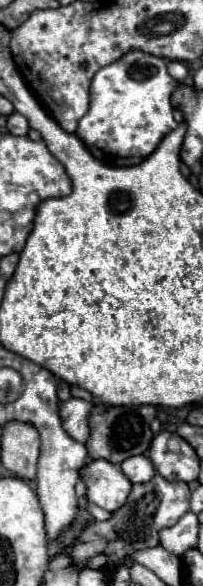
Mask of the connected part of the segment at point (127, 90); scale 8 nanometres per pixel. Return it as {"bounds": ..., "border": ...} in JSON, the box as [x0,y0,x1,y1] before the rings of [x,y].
{"bounds":[76,50,178,166],"border":[[[132,50],[132,52],[124,54],[124,58],[120,58],[118,62],[108,64],[102,70],[98,70],[96,76],[92,78],[90,108],[78,122],[76,136],[86,144],[90,154],[96,160],[100,160],[102,164],[108,164],[108,166],[140,164],[156,150],[160,140],[166,134],[170,134],[172,130],[176,130],[176,126],[178,126],[172,116],[172,104],[170,104],[170,96],[176,86],[178,86],[178,82],[168,74],[166,62],[162,58],[156,58],[156,56],[140,52],[140,50]]]}

